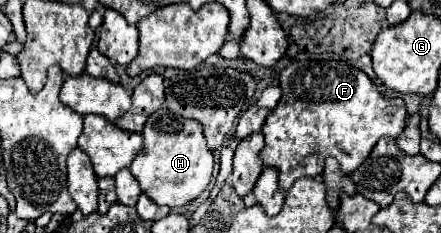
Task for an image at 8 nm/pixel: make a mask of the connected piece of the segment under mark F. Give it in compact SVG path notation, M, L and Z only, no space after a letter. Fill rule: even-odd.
M342 60L292 62L280 72L280 88L282 98L262 128L266 146L260 158L264 166L278 170L282 190L298 178L322 174L328 156L334 156L342 172L350 174L382 136L396 138L406 126L404 100L384 96L368 74Z

